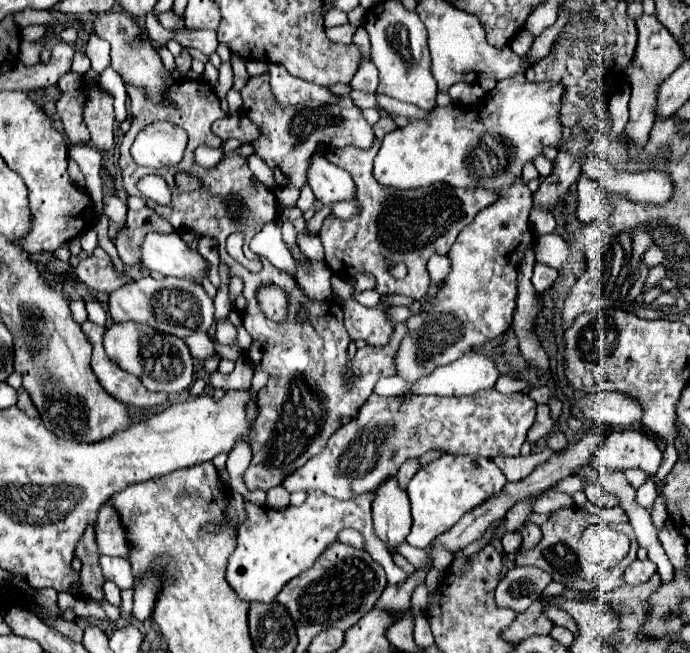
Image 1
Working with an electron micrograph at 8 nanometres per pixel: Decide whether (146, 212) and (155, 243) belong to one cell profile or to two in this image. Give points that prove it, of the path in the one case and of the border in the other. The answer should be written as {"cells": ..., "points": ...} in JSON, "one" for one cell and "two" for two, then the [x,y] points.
{"cells":"two","points":[[143,266],[142,244],[144,243],[145,237],[150,232],[157,232],[160,234],[173,234],[175,231]]}

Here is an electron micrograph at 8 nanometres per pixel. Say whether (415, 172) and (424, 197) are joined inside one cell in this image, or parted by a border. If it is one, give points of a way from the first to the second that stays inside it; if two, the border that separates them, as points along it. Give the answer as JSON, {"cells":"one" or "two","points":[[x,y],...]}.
{"cells":"two","points":[[377,180],[384,186],[397,189],[416,189],[431,185],[438,186],[439,183],[463,188]]}

